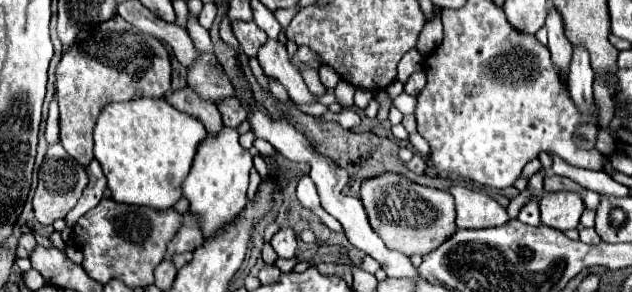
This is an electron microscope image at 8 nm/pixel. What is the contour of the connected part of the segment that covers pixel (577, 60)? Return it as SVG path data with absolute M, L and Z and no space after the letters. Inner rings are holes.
M573 45L567 85L569 85L573 101L577 101L577 105L583 111L587 111L593 105L593 87L591 87L593 79L595 79L595 73L591 69L587 49L583 45Z

